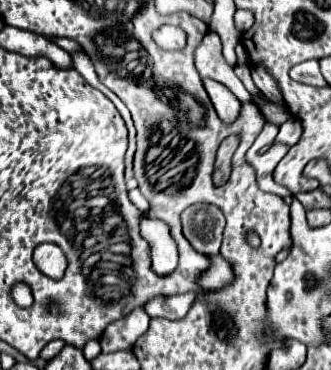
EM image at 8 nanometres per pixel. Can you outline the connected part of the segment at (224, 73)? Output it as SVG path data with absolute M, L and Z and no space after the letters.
M207 32L199 48L195 50L195 68L201 78L213 78L225 84L241 102L249 102L251 94L245 90L243 82L235 76L233 68L227 66L221 54L221 40L215 32Z

